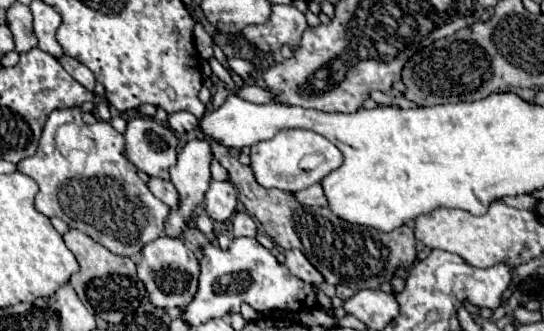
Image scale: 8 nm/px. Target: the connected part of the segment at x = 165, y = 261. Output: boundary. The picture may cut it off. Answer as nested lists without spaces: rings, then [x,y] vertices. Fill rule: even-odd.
[[[160,236],[142,250],[142,260],[138,264],[138,278],[144,282],[150,302],[158,308],[186,306],[198,290],[198,274],[200,274],[198,256],[196,252],[188,250],[180,238]]]

